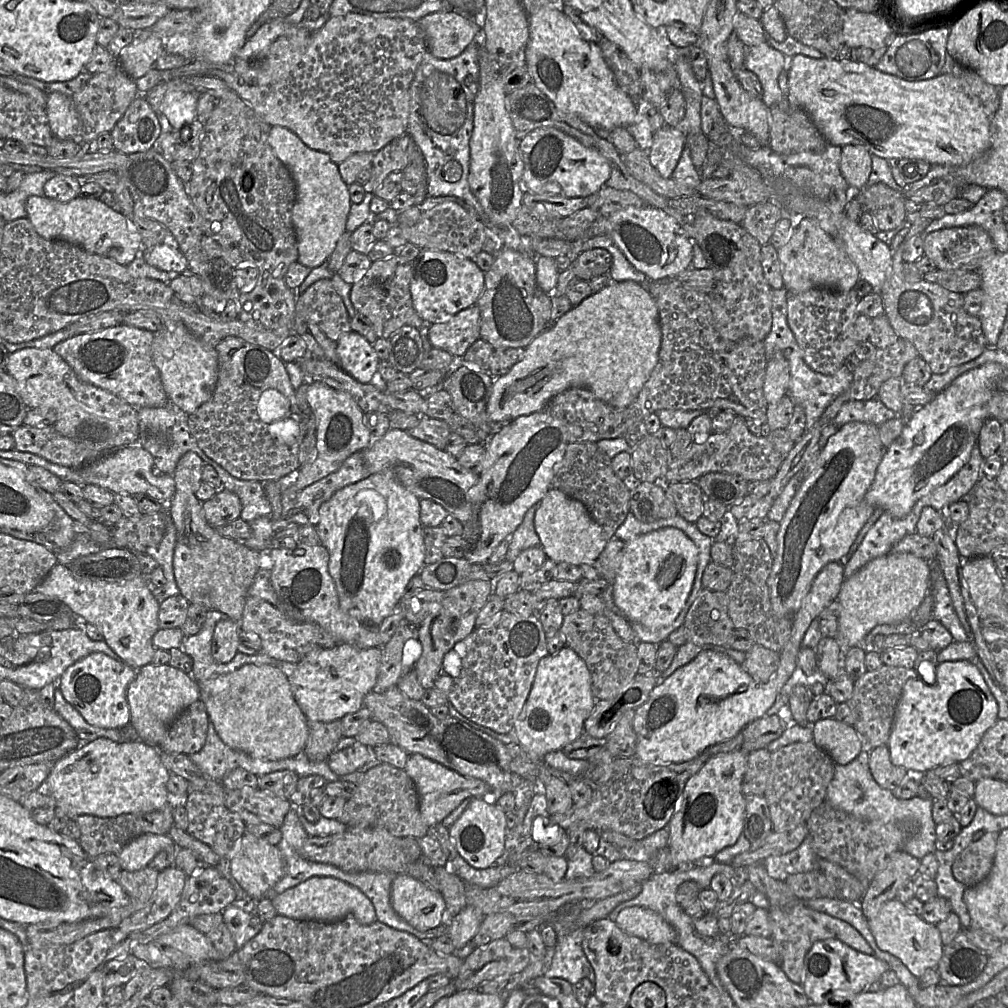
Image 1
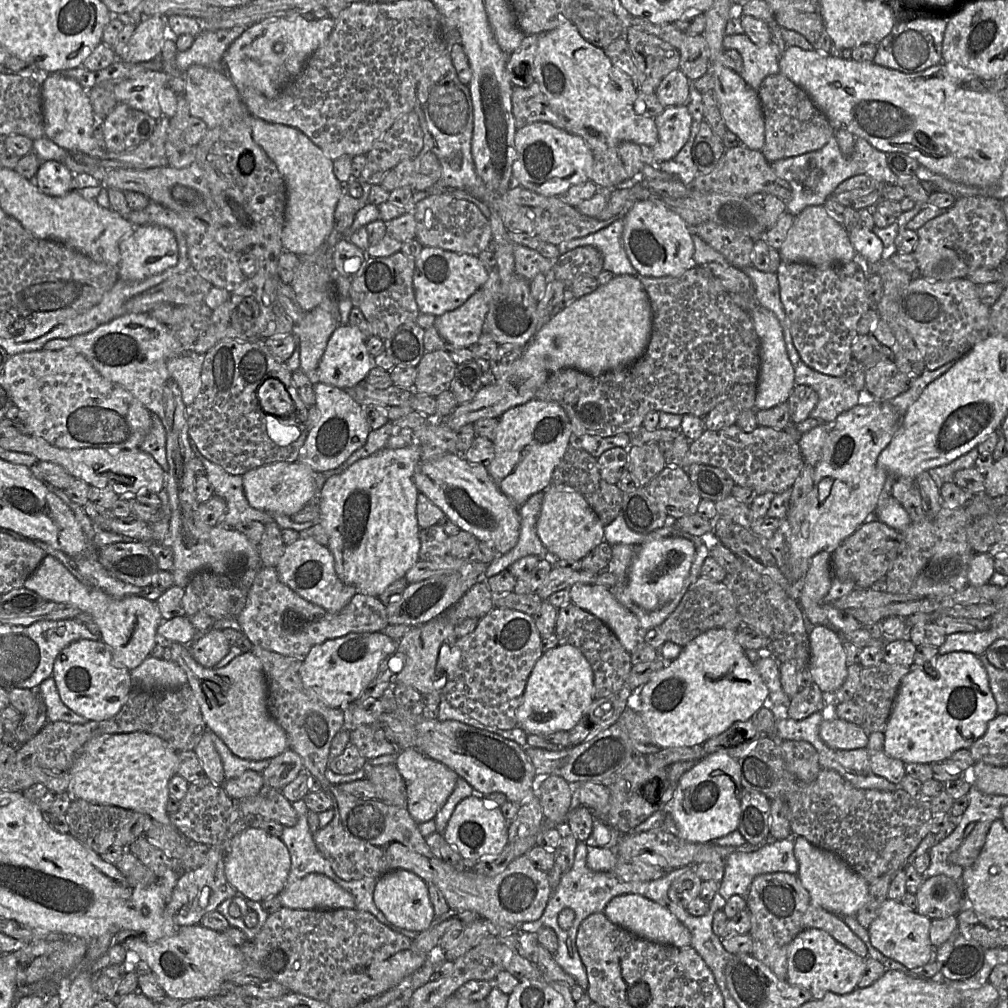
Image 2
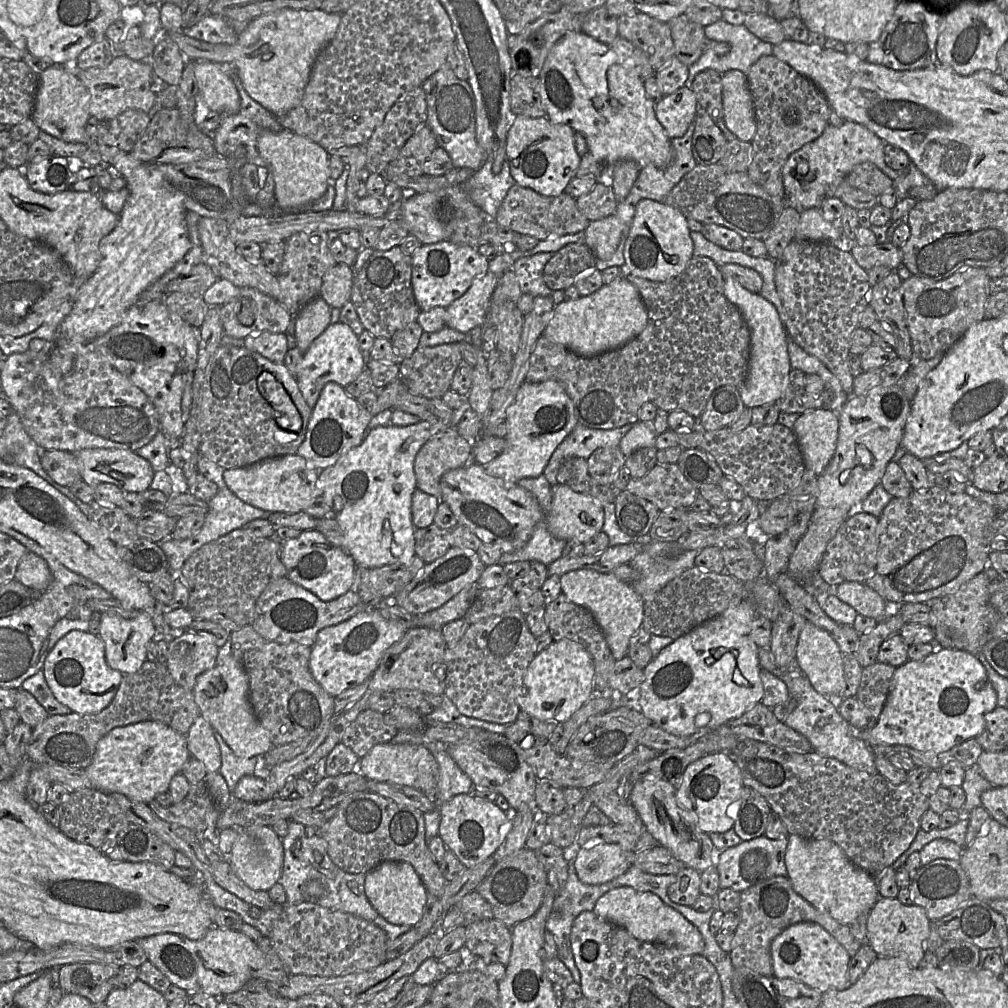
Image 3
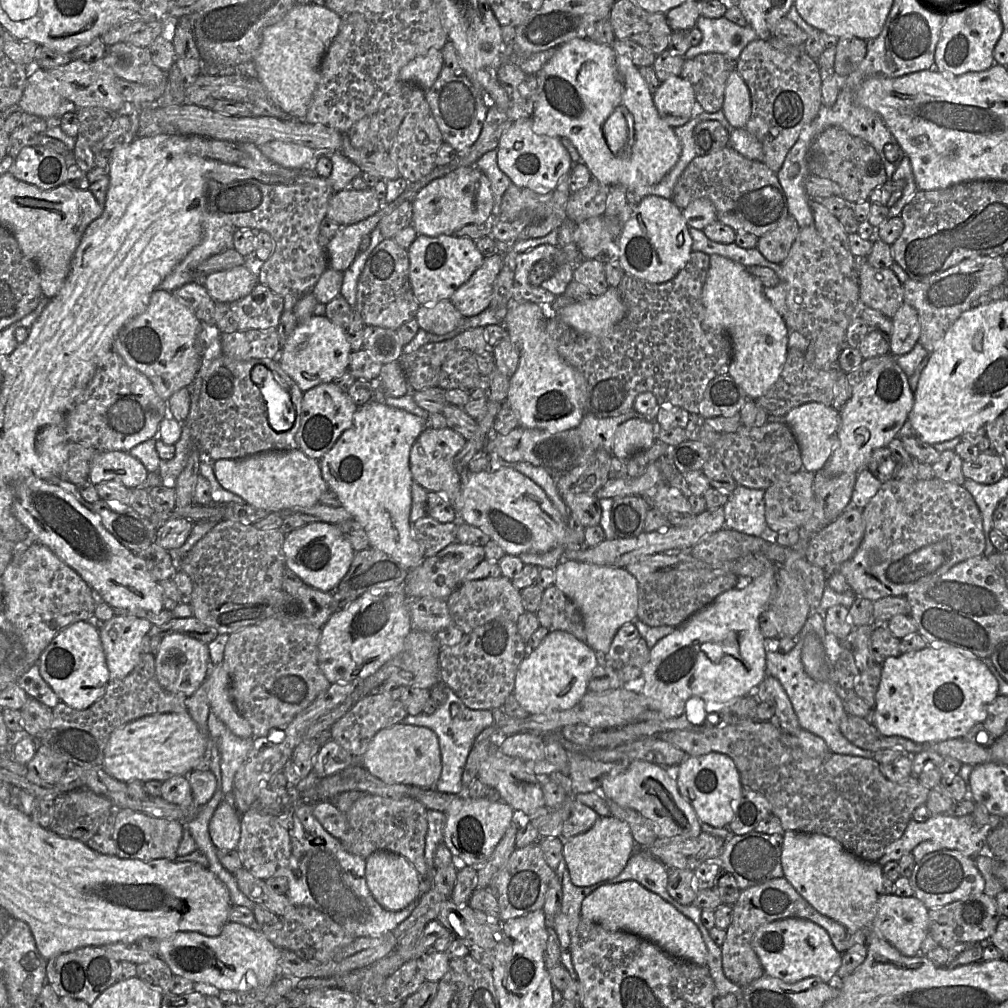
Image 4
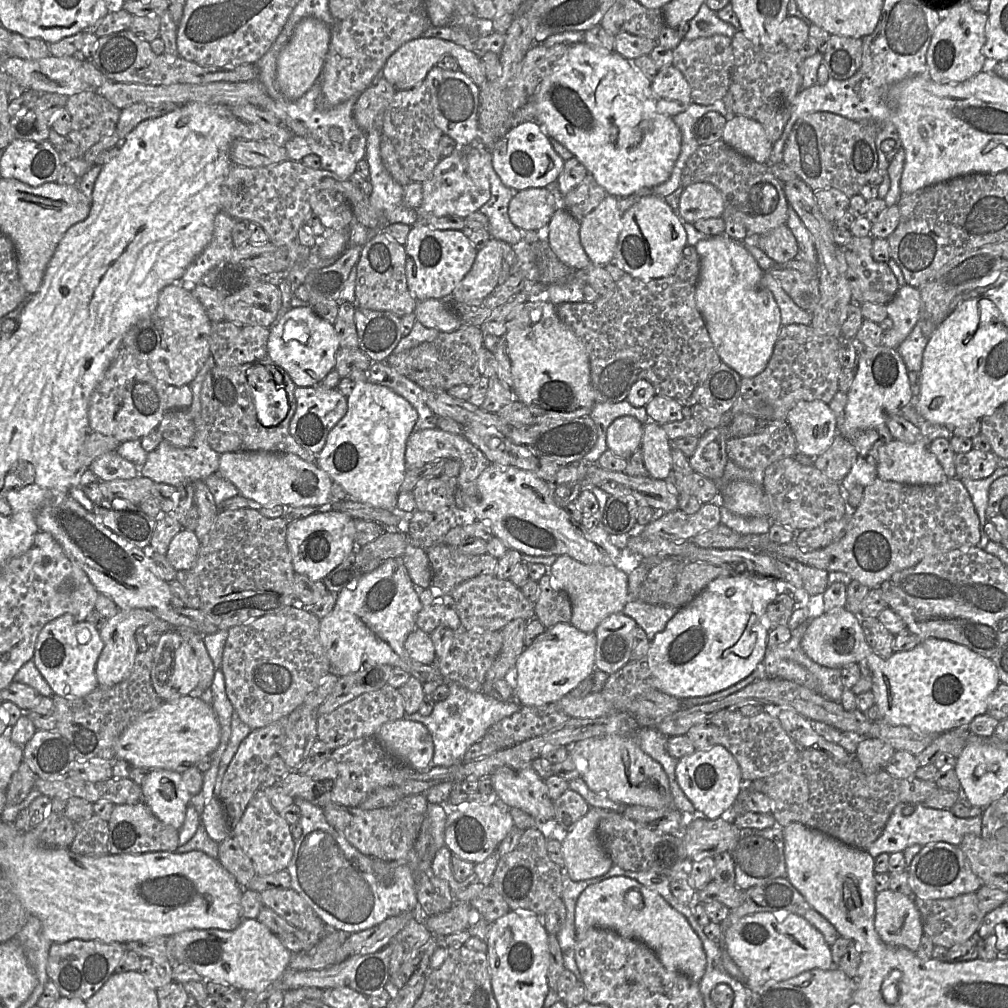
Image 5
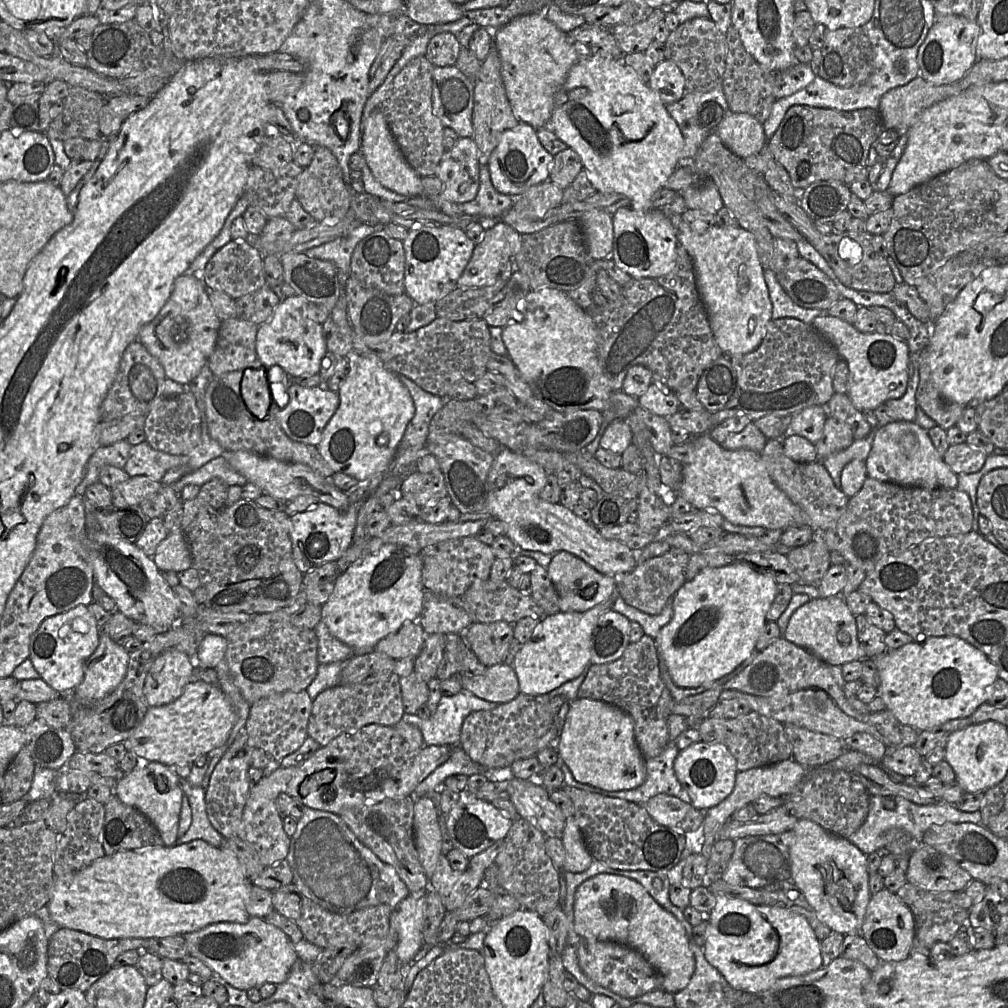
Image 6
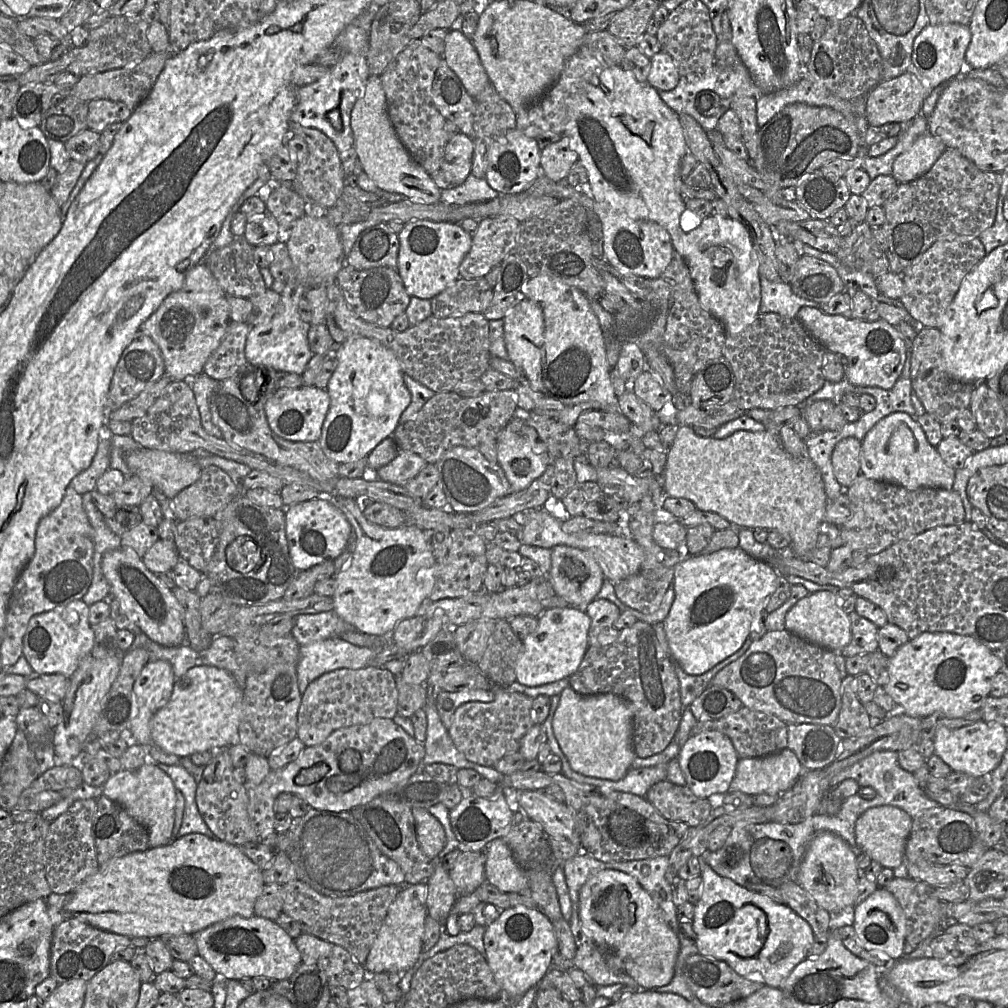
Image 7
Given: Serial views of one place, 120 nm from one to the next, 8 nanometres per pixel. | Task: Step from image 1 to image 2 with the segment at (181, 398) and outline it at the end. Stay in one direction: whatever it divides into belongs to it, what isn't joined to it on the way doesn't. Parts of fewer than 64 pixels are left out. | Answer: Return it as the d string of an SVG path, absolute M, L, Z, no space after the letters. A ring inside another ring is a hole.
M185 353L167 361L168 372L179 386L186 406L193 404L199 393L202 365L203 355L197 353Z

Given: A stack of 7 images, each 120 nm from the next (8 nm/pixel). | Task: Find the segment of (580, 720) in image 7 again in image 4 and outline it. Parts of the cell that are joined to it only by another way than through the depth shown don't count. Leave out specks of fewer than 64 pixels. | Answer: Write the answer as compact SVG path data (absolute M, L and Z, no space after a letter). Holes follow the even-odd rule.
M634 761L622 773L605 777L600 794L621 807L639 812L651 821L658 839L696 838L702 832L700 820L692 806L681 796L671 770L646 761Z

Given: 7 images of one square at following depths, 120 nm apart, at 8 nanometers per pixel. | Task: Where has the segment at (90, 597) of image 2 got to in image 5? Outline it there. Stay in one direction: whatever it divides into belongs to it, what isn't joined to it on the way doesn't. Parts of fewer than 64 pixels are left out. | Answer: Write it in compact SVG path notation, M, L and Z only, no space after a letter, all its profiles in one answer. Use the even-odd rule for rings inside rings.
M119 609L99 630L104 647L96 663L98 687L111 687L124 681L131 673L135 657L139 653L136 630L158 617L149 609Z

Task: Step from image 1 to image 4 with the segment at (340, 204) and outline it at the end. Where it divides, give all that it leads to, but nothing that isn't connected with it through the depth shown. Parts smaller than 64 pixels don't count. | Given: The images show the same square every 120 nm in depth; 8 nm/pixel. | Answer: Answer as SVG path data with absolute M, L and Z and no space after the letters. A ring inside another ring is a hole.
M281 140L264 143L259 149L271 161L293 170L314 172L318 159L316 150Z

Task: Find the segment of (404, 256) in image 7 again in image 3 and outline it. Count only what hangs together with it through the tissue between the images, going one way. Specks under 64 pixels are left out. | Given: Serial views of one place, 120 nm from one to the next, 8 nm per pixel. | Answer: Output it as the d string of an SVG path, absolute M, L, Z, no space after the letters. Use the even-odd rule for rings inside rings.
M450 240L423 244L411 255L411 259L412 288L421 310L430 310L434 307L447 308L469 289L474 279L489 271L489 261L478 252L477 248Z

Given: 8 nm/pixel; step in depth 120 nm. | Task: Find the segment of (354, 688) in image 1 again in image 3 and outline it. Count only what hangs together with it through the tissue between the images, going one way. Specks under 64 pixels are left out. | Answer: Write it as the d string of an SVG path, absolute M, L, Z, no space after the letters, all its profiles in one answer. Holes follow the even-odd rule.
M378 611L361 612L337 625L325 627L319 631L311 649L311 673L326 692L336 697L369 679L386 650L402 639L407 631L404 624L387 620Z

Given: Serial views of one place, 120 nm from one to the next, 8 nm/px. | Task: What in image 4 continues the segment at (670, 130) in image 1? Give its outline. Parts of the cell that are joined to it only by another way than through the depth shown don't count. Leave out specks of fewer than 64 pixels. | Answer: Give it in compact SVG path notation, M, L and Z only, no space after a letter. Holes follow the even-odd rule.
M681 76L661 82L653 93L653 101L659 116L673 129L686 124L696 114L693 87Z

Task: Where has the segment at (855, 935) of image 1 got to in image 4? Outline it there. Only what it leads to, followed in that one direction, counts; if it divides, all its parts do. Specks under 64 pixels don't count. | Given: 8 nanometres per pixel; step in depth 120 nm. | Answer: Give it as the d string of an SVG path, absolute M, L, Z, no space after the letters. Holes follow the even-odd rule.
M785 877L774 878L741 890L739 899L732 906L732 910L732 921L726 929L726 938L721 946L722 966L725 976L742 988L761 976L765 976L763 966L752 947L752 938L759 927L770 922L785 918L811 920L828 932L836 950L841 954L847 950L845 947L847 929L839 922L818 912L795 890Z

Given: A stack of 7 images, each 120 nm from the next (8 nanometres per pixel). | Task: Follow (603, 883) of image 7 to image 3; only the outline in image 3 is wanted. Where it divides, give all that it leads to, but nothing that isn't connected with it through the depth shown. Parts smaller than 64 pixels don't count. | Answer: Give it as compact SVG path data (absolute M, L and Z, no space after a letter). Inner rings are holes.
M632 887L615 888L599 898L592 911L601 919L623 927L640 941L659 943L682 952L703 955L705 942L698 928L651 892L638 891Z

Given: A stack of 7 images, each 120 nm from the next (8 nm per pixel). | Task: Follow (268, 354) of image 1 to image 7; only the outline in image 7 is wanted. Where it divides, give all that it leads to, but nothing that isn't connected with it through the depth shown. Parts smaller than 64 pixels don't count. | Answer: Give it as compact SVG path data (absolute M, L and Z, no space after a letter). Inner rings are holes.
M245 365L233 376L219 381L210 397L210 411L214 424L221 430L223 438L230 444L238 445L255 453L262 454L282 465L306 472L320 482L335 481L339 477L339 463L325 455L318 441L290 441L276 435L270 428L265 402L268 399L268 385L256 402L248 401L242 394L240 382L243 375L258 370L258 366Z

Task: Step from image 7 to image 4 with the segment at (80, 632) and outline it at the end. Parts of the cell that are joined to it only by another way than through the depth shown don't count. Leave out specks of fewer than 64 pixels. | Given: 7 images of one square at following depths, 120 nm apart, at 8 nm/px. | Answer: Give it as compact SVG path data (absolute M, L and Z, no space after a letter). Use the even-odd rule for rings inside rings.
M77 621L60 631L41 653L37 665L44 681L60 701L77 710L85 710L101 699L110 682L100 631L87 621Z

